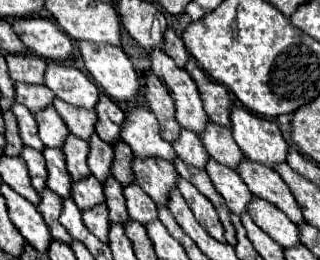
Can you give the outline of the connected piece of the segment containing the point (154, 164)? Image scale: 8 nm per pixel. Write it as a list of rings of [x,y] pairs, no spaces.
[[[134,159],[134,175],[136,183],[152,197],[152,201],[160,207],[168,205],[168,193],[178,187],[178,171],[172,163],[164,163],[164,159]]]

